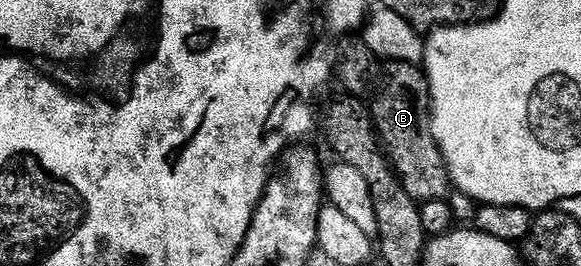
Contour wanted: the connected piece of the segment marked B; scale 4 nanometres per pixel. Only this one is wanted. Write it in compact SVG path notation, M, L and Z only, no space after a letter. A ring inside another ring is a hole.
M390 61L385 67L385 75L377 86L377 99L373 102L371 119L392 171L407 196L416 203L448 199L451 193L449 168L429 122L431 94L428 89L421 90L424 82L426 85L426 75L424 78L416 65L407 62Z

